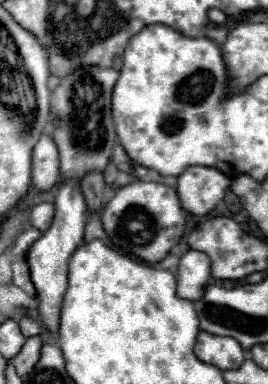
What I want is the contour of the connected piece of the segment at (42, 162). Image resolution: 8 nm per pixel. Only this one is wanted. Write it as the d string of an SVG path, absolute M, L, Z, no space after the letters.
M43 134L33 150L33 186L41 192L59 182L59 154L49 134Z

